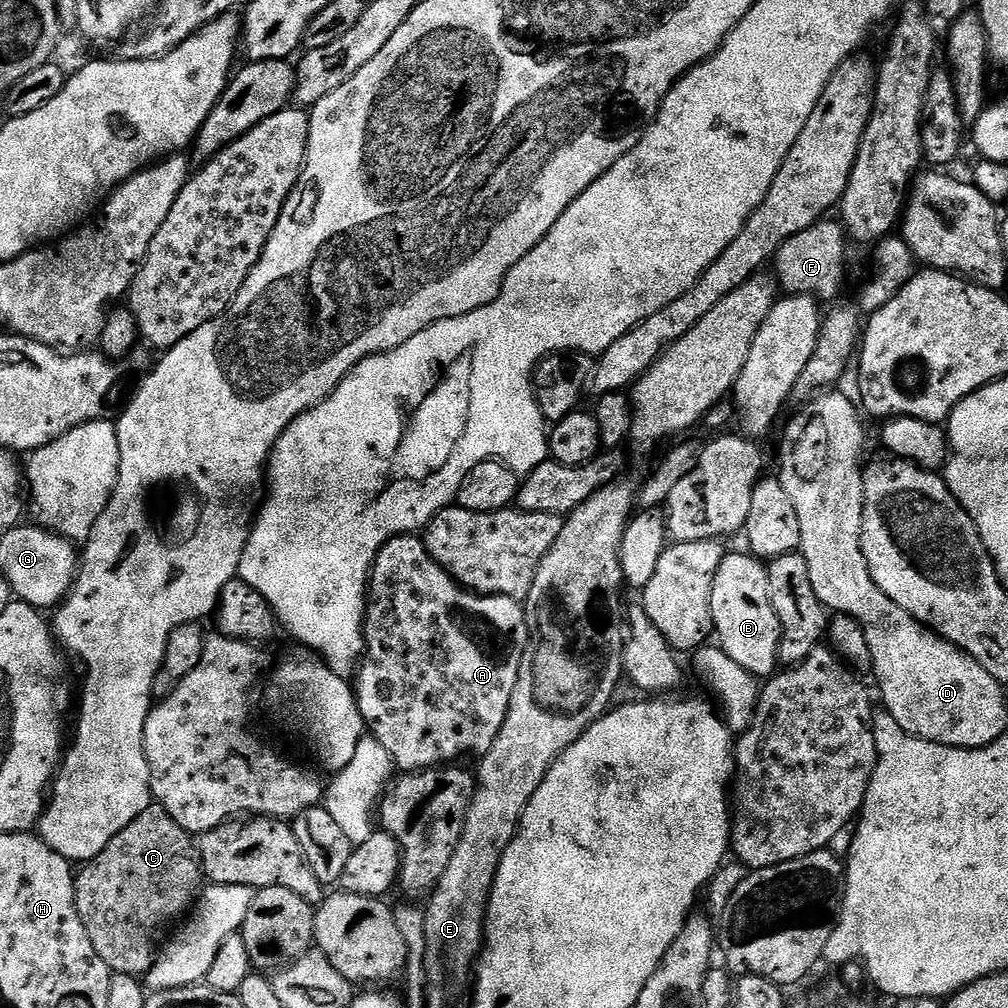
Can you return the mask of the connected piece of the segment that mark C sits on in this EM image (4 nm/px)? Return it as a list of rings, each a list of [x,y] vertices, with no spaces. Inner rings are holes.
[[[153,802],[81,868],[84,869],[75,873],[76,909],[82,926],[86,926],[86,934],[90,934],[90,942],[94,942],[94,950],[98,950],[98,958],[102,958],[114,974],[147,977],[158,955],[156,939],[160,931],[171,920],[179,921],[193,907],[202,888],[200,849],[193,833],[182,830],[163,806]]]

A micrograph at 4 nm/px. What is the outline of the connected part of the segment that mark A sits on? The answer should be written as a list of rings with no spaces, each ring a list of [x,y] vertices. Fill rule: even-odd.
[[[409,534],[390,538],[382,546],[380,553],[372,564],[368,577],[368,594],[364,609],[364,655],[354,676],[356,705],[362,714],[367,731],[386,746],[386,754],[390,754],[393,765],[405,773],[422,772],[426,768],[438,768],[449,762],[456,762],[459,756],[472,755],[479,758],[486,755],[490,746],[494,746],[494,738],[498,738],[498,730],[502,730],[502,722],[506,722],[506,714],[510,710],[510,698],[514,694],[514,686],[518,682],[518,670],[522,666],[522,658],[528,650],[530,637],[528,623],[524,613],[524,605],[509,596],[482,596],[478,592],[470,592],[463,588],[455,578],[447,572],[426,550],[423,539],[419,535]]]

